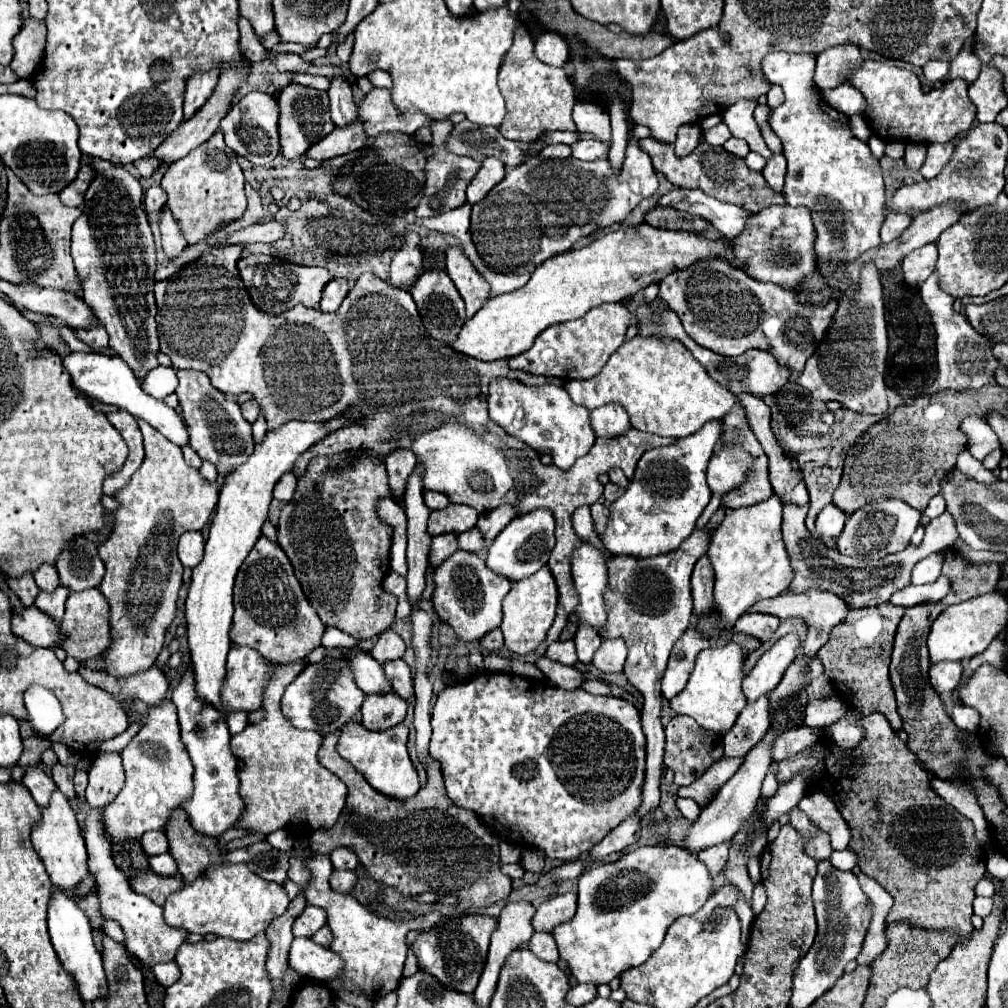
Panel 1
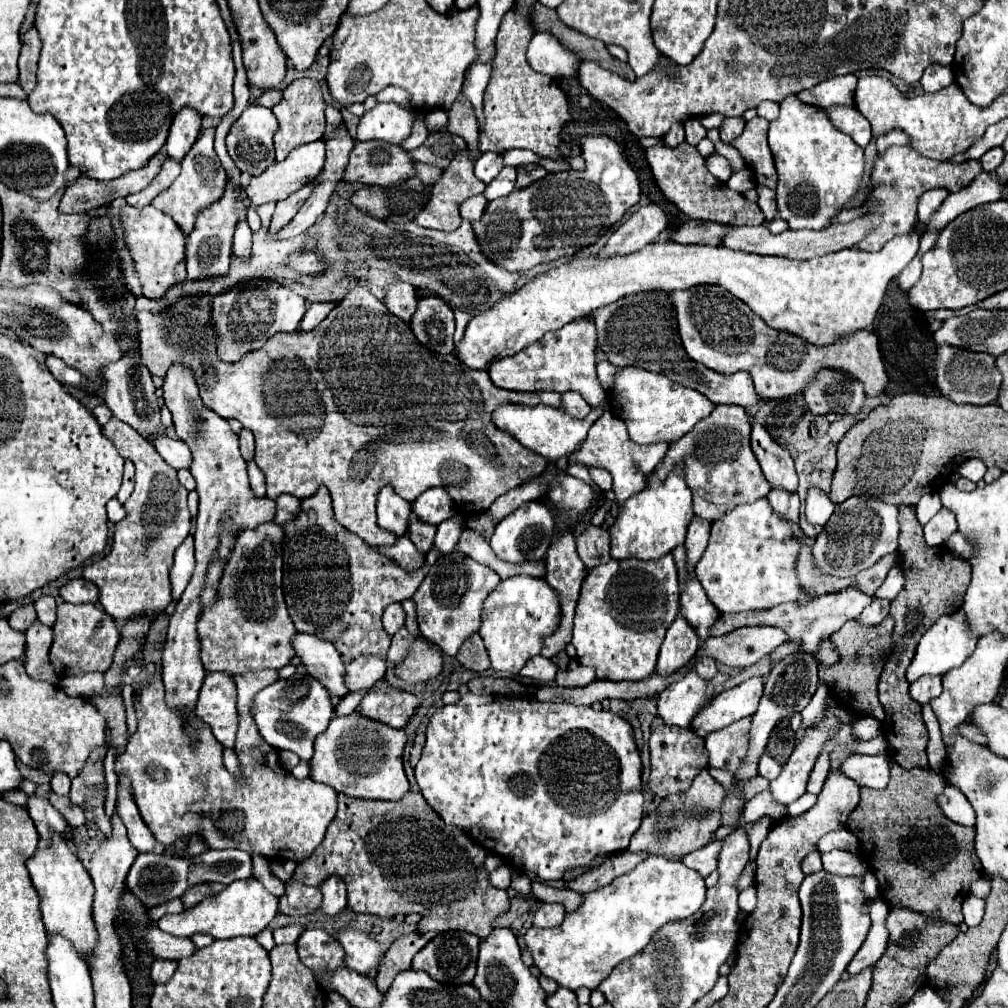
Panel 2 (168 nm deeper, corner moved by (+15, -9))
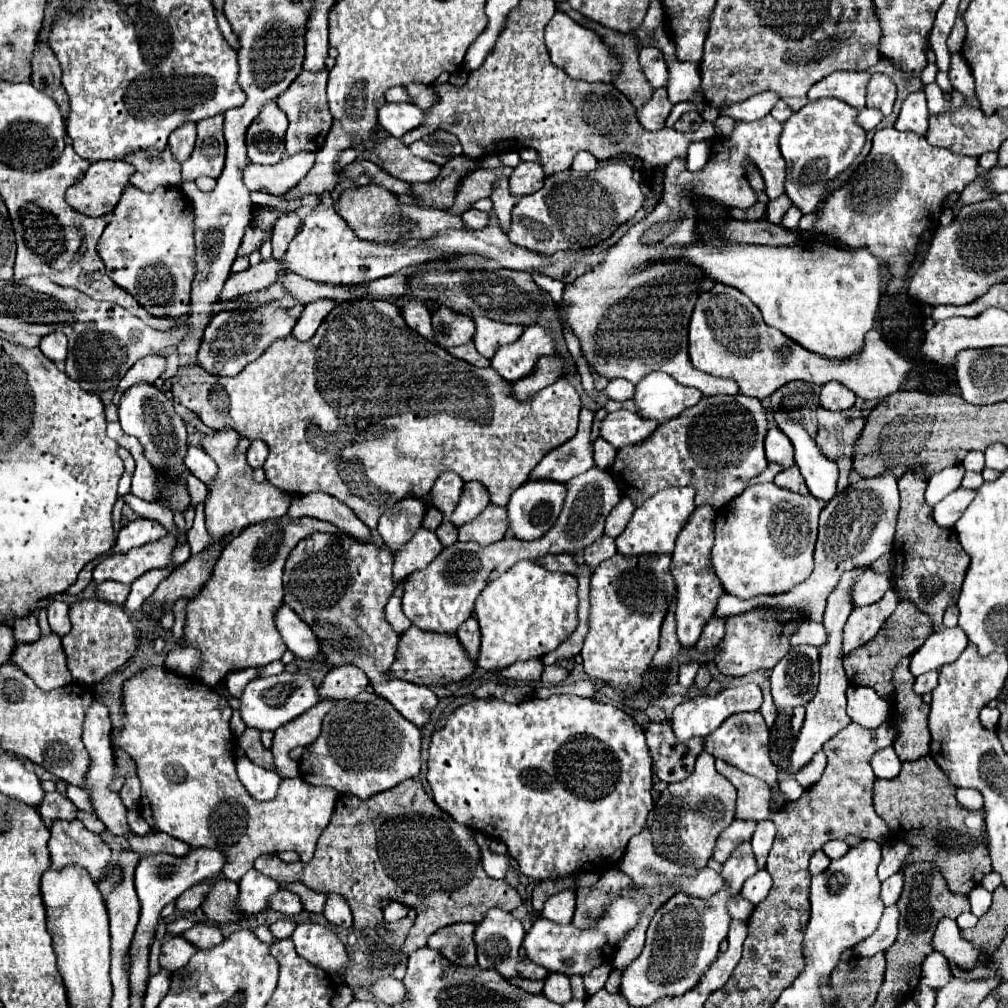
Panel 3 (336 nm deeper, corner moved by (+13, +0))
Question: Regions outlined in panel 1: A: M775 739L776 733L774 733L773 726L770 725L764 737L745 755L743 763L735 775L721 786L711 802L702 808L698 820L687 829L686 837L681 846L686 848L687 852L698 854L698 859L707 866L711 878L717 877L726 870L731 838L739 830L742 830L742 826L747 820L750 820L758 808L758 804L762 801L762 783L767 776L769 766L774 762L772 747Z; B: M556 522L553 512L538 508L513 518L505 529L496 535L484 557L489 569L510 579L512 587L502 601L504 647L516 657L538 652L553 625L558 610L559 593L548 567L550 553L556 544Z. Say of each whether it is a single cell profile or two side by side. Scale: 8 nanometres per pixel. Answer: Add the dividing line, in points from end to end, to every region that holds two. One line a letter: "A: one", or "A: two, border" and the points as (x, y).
A: two, border (729, 844), (719, 842), (702, 848), (698, 853)
B: two, border (547, 566), (543, 565), (535, 572), (512, 582)

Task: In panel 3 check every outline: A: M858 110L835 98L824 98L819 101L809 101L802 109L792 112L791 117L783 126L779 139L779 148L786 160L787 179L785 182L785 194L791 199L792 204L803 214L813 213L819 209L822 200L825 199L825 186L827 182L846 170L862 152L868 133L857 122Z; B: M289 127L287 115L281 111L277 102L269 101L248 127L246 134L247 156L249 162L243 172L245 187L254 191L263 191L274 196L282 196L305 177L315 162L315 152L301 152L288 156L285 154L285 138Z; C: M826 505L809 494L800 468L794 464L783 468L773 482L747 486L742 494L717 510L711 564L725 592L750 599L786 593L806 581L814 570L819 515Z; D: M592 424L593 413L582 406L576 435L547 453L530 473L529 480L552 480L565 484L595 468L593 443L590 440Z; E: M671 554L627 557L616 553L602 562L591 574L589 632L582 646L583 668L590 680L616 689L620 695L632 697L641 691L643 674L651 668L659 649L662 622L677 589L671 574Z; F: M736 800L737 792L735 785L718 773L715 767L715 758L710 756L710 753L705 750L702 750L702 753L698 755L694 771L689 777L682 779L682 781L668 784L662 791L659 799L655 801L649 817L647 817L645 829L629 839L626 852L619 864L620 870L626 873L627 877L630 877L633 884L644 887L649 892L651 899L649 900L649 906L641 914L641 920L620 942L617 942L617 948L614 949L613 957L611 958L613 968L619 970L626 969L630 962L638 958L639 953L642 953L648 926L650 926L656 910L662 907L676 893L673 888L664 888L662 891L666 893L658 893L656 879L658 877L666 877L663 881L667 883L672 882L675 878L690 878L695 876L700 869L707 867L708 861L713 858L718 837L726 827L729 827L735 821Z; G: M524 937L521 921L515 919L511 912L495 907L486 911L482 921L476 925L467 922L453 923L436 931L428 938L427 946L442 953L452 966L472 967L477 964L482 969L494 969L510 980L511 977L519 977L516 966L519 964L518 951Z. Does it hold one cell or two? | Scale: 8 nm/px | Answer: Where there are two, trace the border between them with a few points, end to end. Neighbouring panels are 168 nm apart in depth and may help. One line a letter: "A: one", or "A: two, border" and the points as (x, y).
A: one
B: two, border (284, 153), (273, 164), (249, 162)
C: two, border (773, 482), (796, 492), (808, 494)
D: one
E: one
F: one
G: two, border (476, 925), (473, 930), (472, 939), (475, 944), (477, 963)

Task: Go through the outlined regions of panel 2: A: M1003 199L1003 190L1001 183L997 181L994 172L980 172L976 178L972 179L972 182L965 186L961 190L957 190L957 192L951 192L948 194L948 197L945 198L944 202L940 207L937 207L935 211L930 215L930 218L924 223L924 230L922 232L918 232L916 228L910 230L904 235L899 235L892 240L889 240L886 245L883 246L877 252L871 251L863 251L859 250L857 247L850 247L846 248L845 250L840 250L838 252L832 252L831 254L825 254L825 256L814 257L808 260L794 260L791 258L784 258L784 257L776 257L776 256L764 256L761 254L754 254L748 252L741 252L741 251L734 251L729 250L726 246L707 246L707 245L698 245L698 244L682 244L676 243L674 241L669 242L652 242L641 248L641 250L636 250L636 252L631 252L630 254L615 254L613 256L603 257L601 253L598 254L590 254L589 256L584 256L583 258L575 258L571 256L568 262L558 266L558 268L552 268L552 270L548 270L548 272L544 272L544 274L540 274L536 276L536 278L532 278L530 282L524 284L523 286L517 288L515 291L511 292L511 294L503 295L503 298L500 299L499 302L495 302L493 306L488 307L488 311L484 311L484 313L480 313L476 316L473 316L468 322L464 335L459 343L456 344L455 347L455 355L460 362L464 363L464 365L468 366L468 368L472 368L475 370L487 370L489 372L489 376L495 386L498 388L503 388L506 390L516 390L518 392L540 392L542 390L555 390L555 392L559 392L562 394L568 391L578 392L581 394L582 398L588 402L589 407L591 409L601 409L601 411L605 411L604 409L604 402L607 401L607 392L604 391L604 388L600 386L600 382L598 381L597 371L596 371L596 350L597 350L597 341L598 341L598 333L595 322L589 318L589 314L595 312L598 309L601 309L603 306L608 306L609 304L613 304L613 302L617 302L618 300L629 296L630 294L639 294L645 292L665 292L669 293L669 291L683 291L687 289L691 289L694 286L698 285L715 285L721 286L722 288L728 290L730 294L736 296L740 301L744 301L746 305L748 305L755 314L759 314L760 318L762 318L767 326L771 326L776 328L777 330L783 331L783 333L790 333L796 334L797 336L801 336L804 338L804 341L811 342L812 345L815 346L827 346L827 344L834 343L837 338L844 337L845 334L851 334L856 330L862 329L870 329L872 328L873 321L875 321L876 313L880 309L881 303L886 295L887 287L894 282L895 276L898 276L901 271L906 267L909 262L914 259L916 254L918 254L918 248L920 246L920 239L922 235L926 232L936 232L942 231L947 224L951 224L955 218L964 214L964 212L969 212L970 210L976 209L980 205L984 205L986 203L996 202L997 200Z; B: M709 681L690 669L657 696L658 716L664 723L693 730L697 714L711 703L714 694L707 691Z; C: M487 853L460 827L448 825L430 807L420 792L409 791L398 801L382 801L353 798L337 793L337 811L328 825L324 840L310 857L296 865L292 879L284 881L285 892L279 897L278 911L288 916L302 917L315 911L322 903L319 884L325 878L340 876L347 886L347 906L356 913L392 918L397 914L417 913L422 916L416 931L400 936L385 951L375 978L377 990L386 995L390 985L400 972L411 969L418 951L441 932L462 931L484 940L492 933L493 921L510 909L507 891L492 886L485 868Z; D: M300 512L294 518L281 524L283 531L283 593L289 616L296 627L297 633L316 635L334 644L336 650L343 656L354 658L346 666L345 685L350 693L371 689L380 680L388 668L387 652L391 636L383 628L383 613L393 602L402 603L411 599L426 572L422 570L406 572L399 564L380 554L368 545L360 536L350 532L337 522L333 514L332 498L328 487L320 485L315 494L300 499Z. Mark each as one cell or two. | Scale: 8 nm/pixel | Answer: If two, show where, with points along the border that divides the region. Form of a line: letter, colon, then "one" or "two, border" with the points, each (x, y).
A: two, border (588, 317), (572, 320), (544, 333), (512, 355), (497, 359), (488, 370)
B: one
C: two, border (292, 879), (305, 884), (318, 886)
D: two, border (354, 658), (362, 654), (374, 654), (381, 655), (386, 659)

